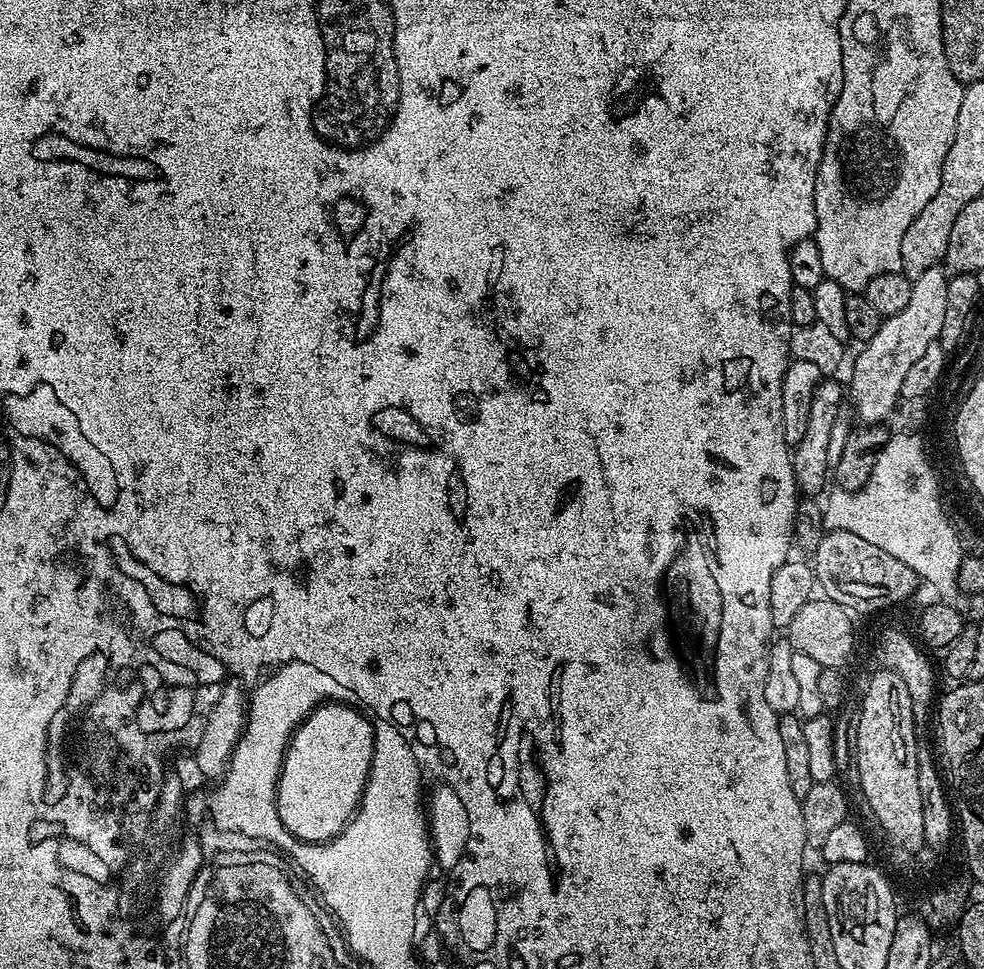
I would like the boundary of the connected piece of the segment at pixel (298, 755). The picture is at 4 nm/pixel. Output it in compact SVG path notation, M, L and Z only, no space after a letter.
M325 702L313 708L308 718L301 722L292 733L292 738L288 741L288 749L284 752L284 762L280 765L280 778L276 782L276 809L278 818L282 818L285 830L305 844L322 844L326 840L333 840L356 815L356 809L360 806L360 800L364 796L364 787L368 785L368 772L372 768L372 751L375 745L376 732L372 728L371 719L365 716L360 709L339 702Z

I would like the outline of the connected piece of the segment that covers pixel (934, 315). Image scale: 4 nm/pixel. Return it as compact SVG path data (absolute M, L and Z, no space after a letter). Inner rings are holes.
M937 266L926 270L922 275L915 277L910 290L910 303L906 305L906 310L898 314L887 317L881 323L878 334L870 338L863 345L864 348L856 356L856 361L852 364L852 388L850 384L850 404L856 407L854 416L857 421L871 426L887 421L887 416L895 410L896 404L901 403L900 391L902 381L910 371L910 366L918 362L918 357L926 351L926 346L937 343L942 330L942 322L946 319L946 290L948 289L948 276L943 267Z

